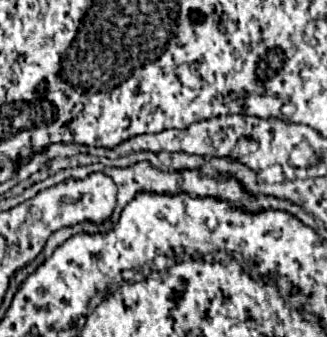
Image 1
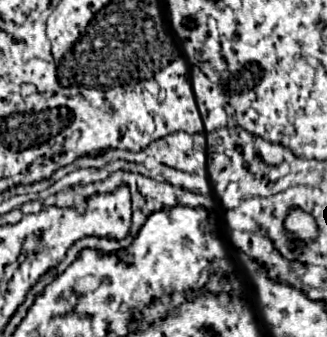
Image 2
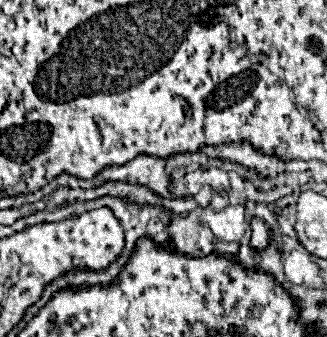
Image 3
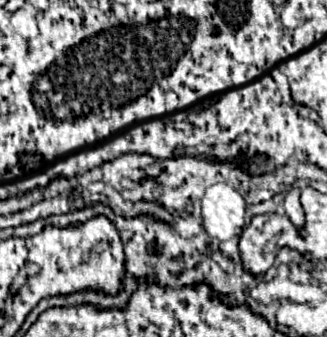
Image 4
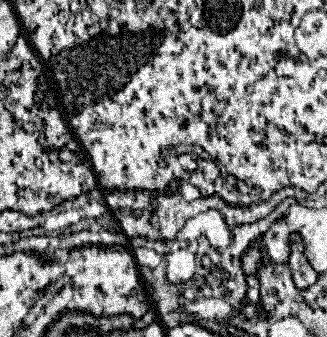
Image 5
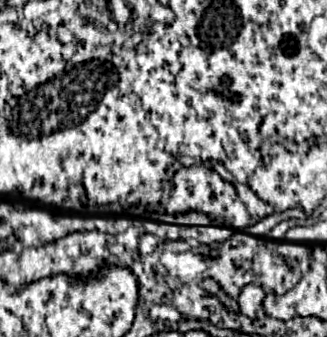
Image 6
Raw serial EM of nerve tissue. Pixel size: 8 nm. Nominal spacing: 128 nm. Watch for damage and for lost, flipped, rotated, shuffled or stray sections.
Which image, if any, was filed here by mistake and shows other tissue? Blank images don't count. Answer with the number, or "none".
none

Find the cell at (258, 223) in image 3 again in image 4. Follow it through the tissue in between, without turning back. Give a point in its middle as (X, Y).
(324, 234)

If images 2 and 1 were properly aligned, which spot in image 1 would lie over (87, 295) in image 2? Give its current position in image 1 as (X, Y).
(76, 299)

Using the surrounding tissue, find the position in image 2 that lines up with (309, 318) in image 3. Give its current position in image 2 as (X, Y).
(285, 326)

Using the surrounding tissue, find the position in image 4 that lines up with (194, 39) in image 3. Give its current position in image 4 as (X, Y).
(200, 51)

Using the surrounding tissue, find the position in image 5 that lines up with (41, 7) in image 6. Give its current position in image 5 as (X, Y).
(31, 4)

